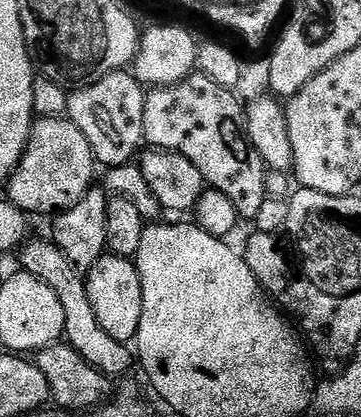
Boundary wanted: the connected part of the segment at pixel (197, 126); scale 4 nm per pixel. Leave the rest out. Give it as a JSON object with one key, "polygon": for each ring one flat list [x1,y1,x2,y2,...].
{"polygon":[[201,72,190,74,176,86,157,86,147,94,145,104,145,128,143,141,148,147,157,150,171,150,174,154,185,156,197,172,201,172,204,183,217,192,225,192,229,200,237,208,240,219,254,220,261,204,269,196,267,189,268,168,261,156,253,148,247,131,245,106,235,99,236,91,229,86,217,84,217,80,209,80]]}

